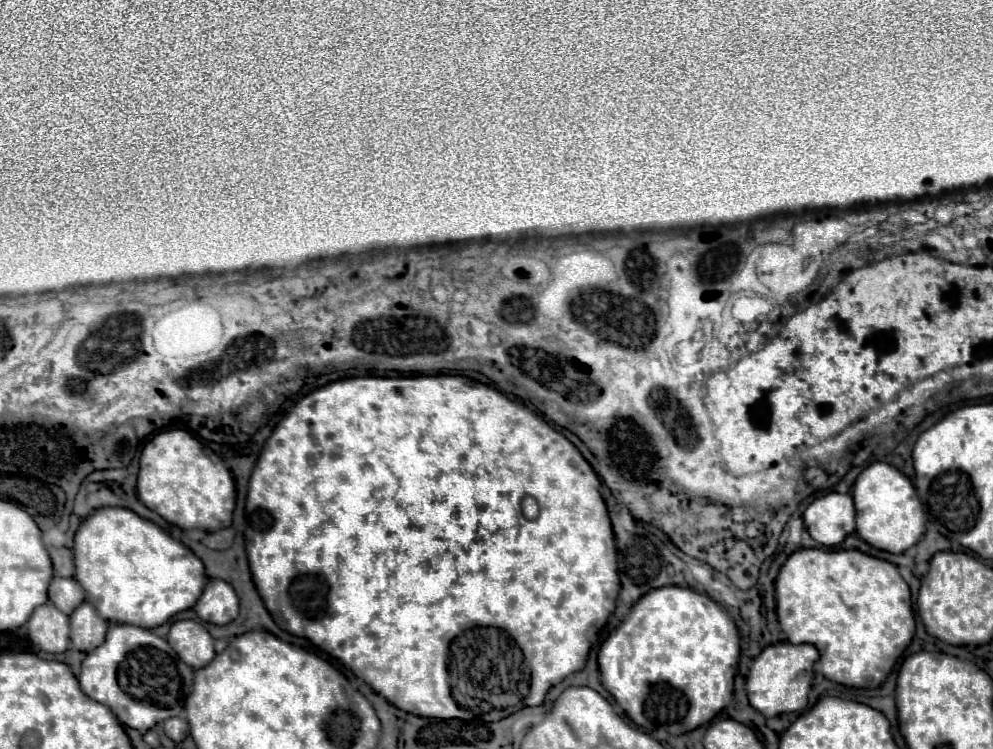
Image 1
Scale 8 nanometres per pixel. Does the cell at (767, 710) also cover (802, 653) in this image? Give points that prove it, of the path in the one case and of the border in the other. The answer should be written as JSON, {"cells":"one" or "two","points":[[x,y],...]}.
{"cells":"one","points":[[769,711],[787,672]]}

